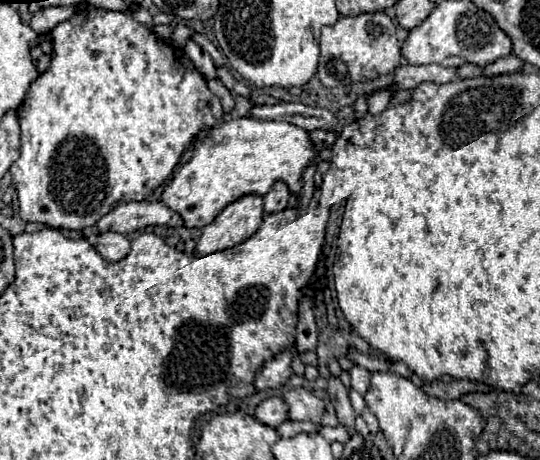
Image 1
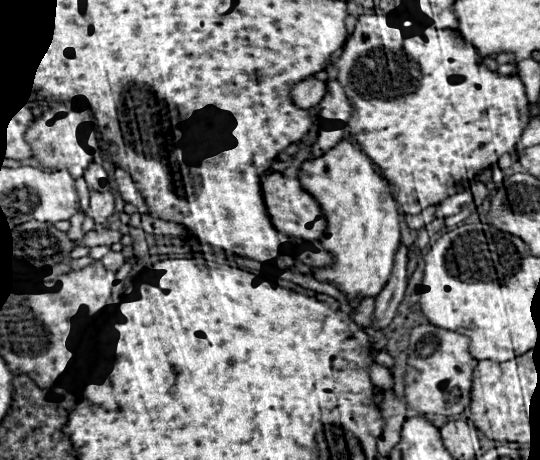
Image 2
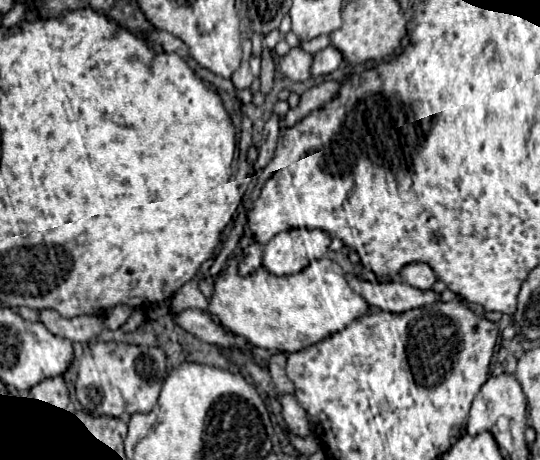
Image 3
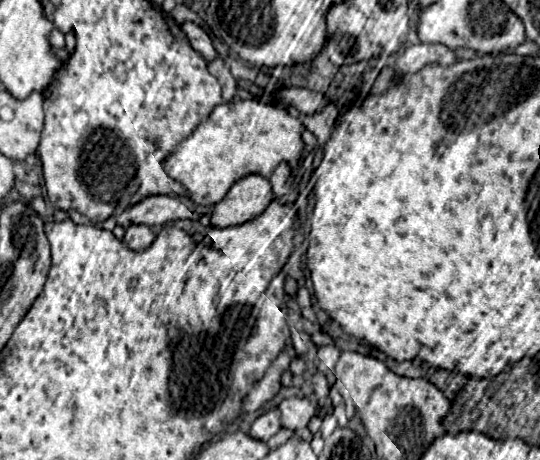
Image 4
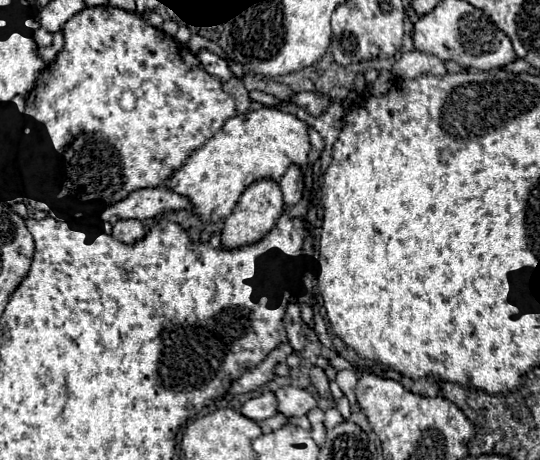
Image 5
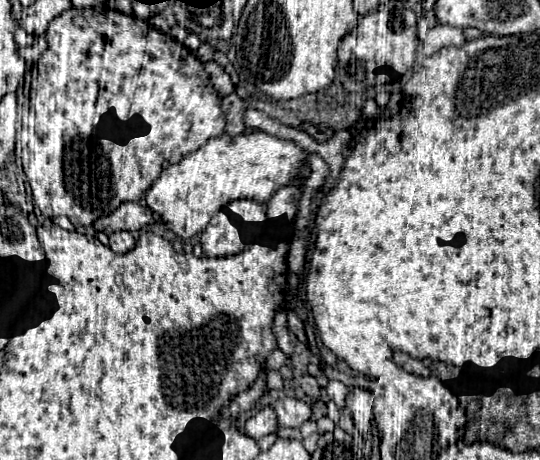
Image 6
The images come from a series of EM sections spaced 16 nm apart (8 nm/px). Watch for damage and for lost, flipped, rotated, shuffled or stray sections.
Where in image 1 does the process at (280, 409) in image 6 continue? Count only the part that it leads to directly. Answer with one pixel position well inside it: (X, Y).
(304, 406)

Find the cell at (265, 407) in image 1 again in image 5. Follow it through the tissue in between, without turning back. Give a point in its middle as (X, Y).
(257, 409)

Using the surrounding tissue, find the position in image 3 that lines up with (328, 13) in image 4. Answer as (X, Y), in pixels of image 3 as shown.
(154, 404)

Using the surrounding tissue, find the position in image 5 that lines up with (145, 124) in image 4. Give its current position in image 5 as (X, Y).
(152, 146)

